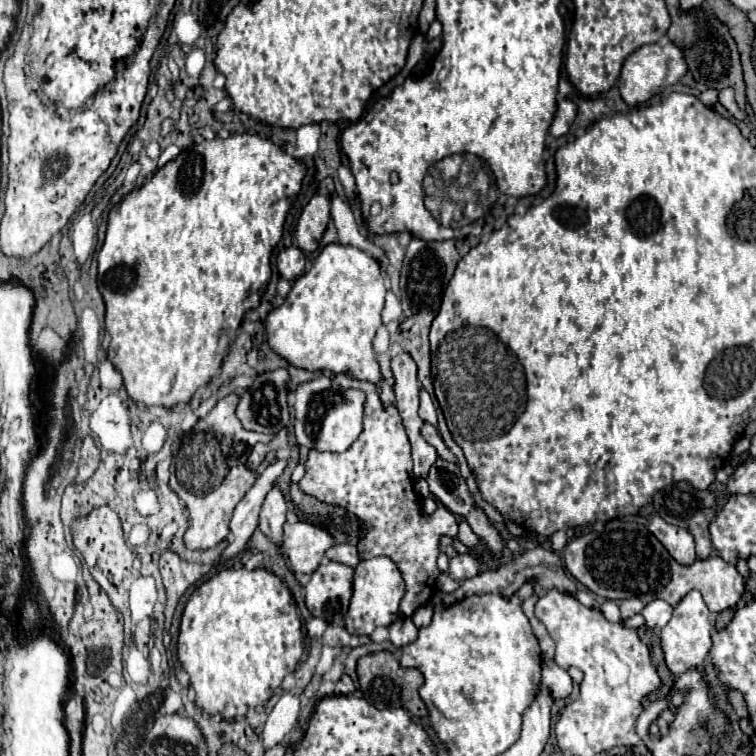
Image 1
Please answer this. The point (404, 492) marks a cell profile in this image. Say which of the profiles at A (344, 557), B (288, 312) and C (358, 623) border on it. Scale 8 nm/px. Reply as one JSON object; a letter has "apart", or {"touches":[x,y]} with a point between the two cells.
{"A":{"touches":[357,552]},"B":{"touches":[355,379]},"C":{"touches":[397,570]}}

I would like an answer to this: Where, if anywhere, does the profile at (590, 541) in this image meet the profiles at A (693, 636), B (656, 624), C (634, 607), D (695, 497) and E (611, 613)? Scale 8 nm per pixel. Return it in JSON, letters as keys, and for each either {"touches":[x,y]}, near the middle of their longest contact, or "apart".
{"A":{"touches":[702,599]},"B":{"touches":[661,599]},"C":{"touches":[633,597]},"D":{"touches":[706,558]},"E":{"touches":[609,599]}}

